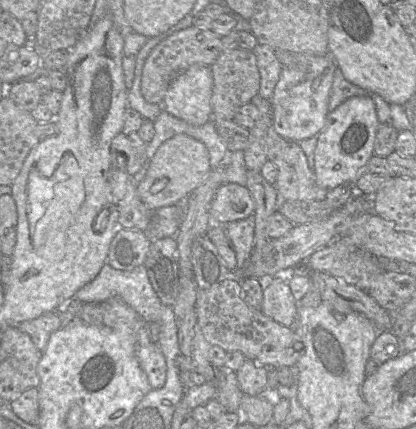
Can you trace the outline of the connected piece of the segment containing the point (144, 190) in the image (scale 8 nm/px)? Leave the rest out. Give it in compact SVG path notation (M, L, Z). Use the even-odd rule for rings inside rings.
M178 134L158 148L145 178L137 188L137 194L153 210L181 204L207 178L211 170L205 145L191 136Z

